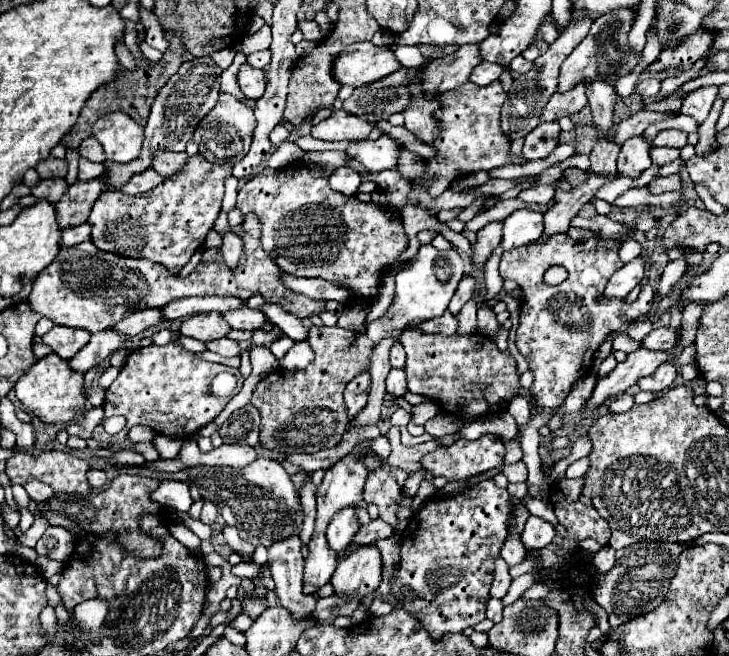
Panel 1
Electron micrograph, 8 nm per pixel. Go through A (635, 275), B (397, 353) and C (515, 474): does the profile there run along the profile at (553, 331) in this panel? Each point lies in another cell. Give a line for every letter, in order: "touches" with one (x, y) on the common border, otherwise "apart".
A: touches (607, 283)
B: apart
C: touches (526, 469)

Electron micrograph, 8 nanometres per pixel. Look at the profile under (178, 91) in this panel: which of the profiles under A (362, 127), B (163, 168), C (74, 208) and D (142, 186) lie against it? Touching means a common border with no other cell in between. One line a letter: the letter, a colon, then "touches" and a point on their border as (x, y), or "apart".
A: apart
B: touches (164, 151)
C: touches (104, 182)
D: touches (132, 176)

